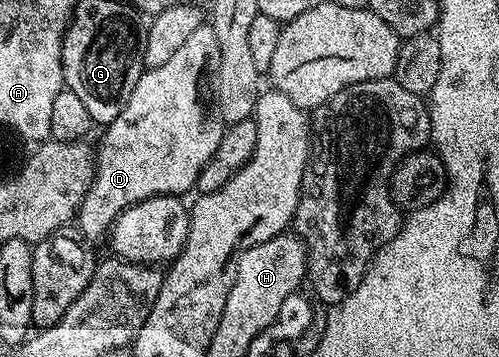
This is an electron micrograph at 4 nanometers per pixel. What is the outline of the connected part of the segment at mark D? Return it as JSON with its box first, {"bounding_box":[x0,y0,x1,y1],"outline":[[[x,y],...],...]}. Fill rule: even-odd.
{"bounding_box":[76,23,223,238],"outline":[[[204,23],[196,31],[192,31],[192,36],[180,46],[180,48],[172,54],[172,59],[168,59],[168,63],[162,64],[155,69],[146,69],[140,75],[140,79],[136,83],[136,87],[132,91],[132,95],[128,99],[128,103],[124,107],[124,111],[120,111],[120,115],[116,115],[116,119],[105,126],[102,142],[96,145],[96,160],[94,162],[94,172],[90,178],[90,190],[86,192],[86,197],[80,203],[76,214],[76,229],[83,238],[90,237],[105,238],[110,232],[110,227],[114,220],[124,212],[128,207],[132,207],[136,203],[140,203],[149,197],[168,197],[171,195],[186,195],[189,189],[193,190],[198,184],[198,176],[204,167],[204,163],[208,163],[208,159],[212,159],[212,151],[216,151],[216,147],[220,143],[223,135],[221,128],[217,129],[214,125],[206,122],[206,113],[202,110],[202,97],[198,94],[198,88],[202,85],[202,72],[206,69],[206,56],[217,54],[216,35],[214,34],[213,24]]]}

